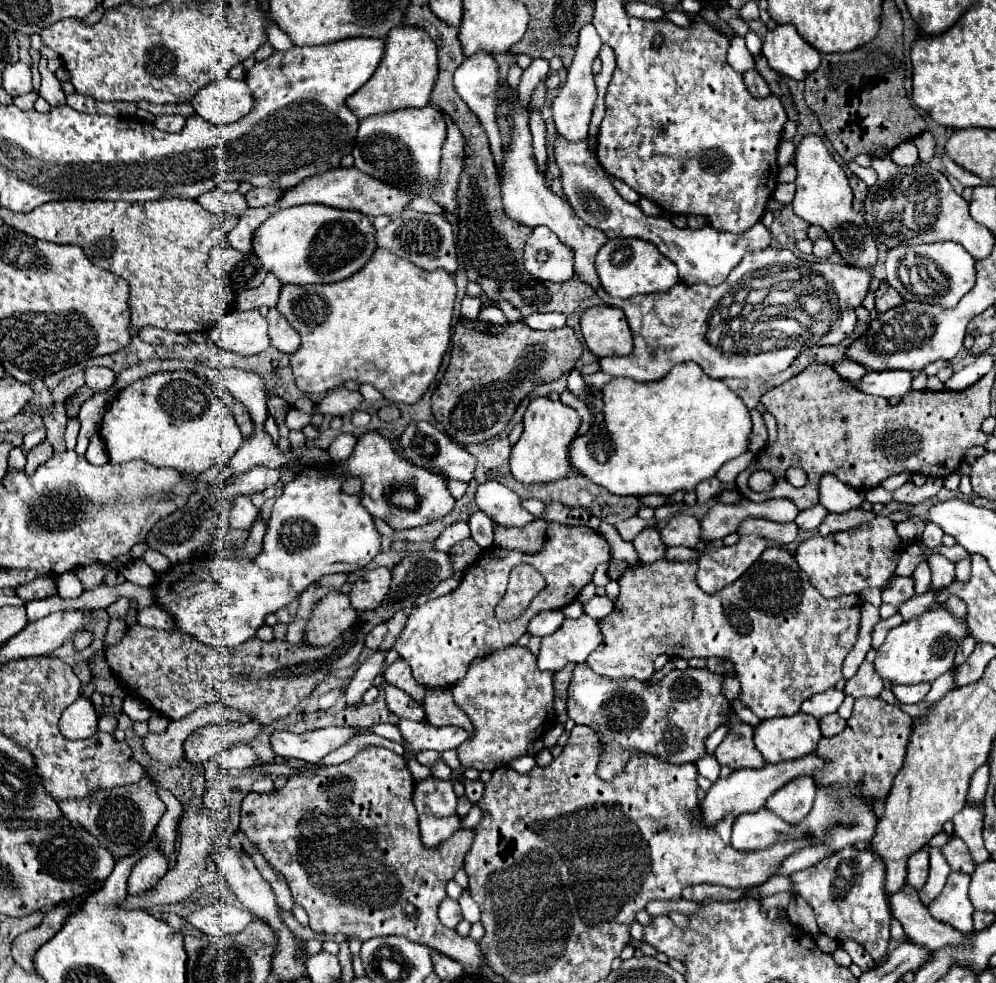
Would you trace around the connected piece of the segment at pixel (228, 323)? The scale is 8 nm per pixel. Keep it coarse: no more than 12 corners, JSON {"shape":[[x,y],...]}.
{"shape":[[229,311],[209,339],[239,355],[257,355],[271,341],[257,311]]}

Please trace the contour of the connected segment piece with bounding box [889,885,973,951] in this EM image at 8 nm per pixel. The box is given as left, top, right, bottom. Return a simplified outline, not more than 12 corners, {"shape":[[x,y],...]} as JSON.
{"shape":[[909,885],[889,897],[889,911],[911,941],[931,951],[961,945],[957,933],[933,919]]}

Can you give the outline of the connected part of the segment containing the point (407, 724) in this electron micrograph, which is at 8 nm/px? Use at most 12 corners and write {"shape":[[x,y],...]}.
{"shape":[[401,719],[405,759],[427,749],[457,749],[467,737],[461,727],[433,727]]}

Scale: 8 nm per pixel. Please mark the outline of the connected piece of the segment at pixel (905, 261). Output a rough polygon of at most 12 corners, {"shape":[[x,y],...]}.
{"shape":[[953,241],[895,247],[887,283],[953,309],[977,271]]}

